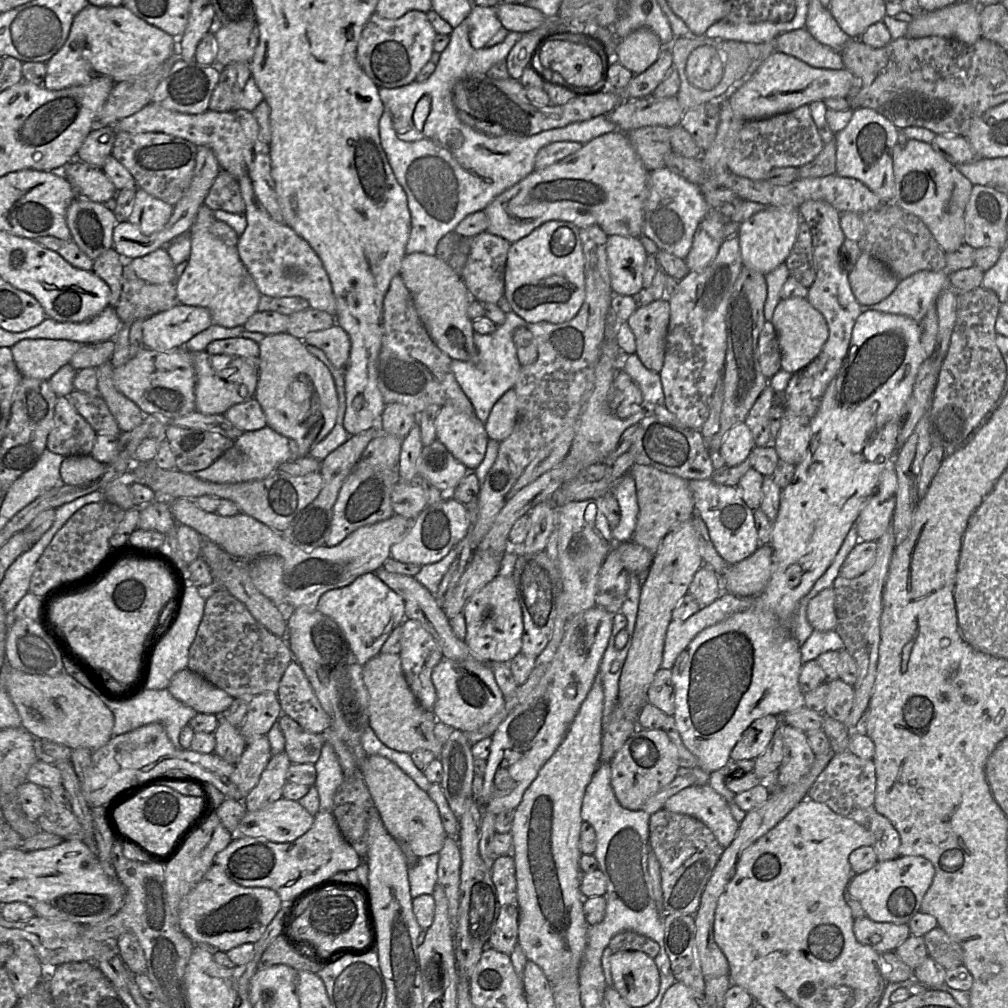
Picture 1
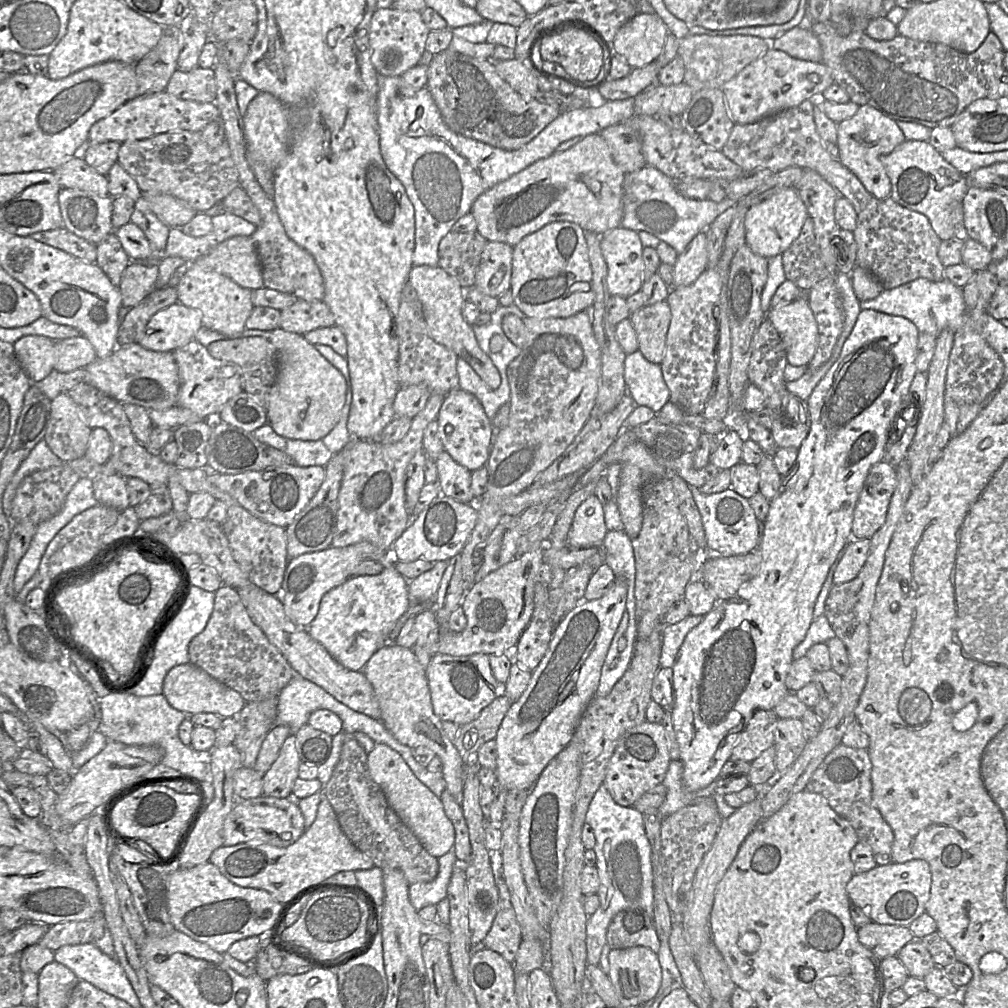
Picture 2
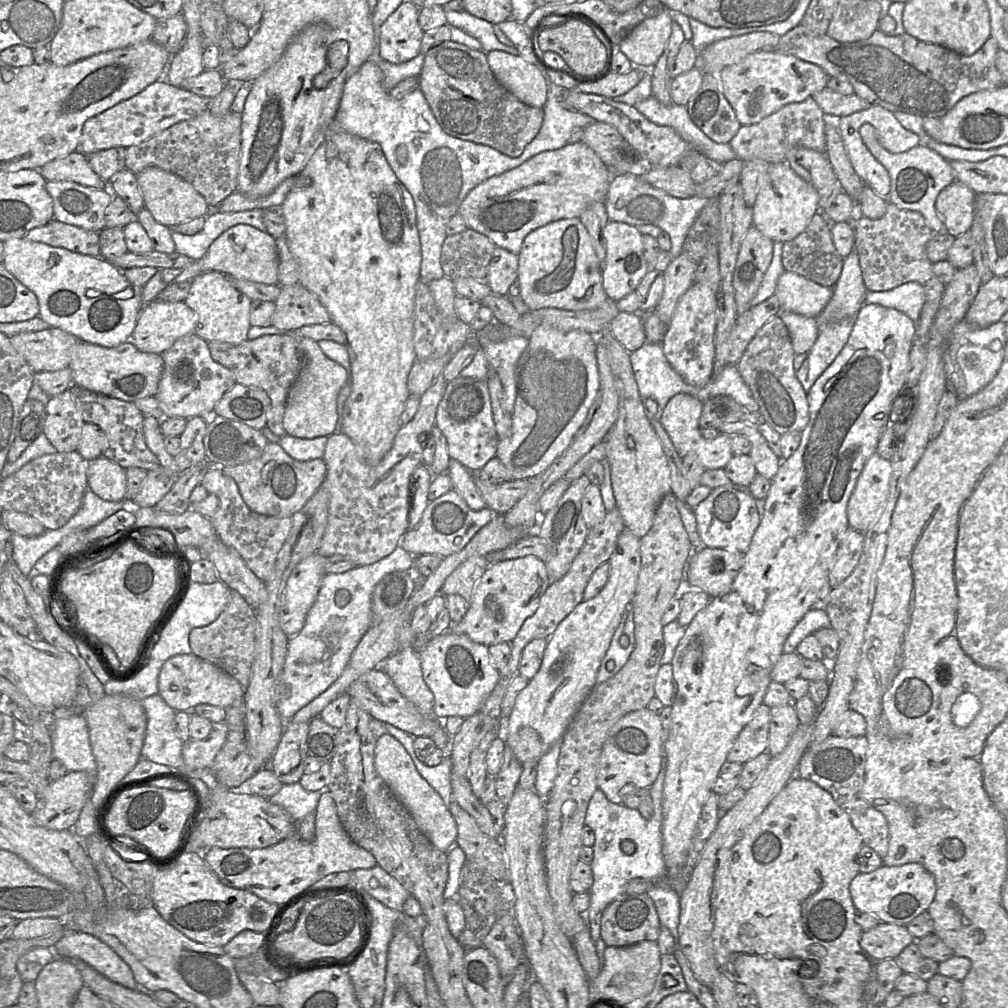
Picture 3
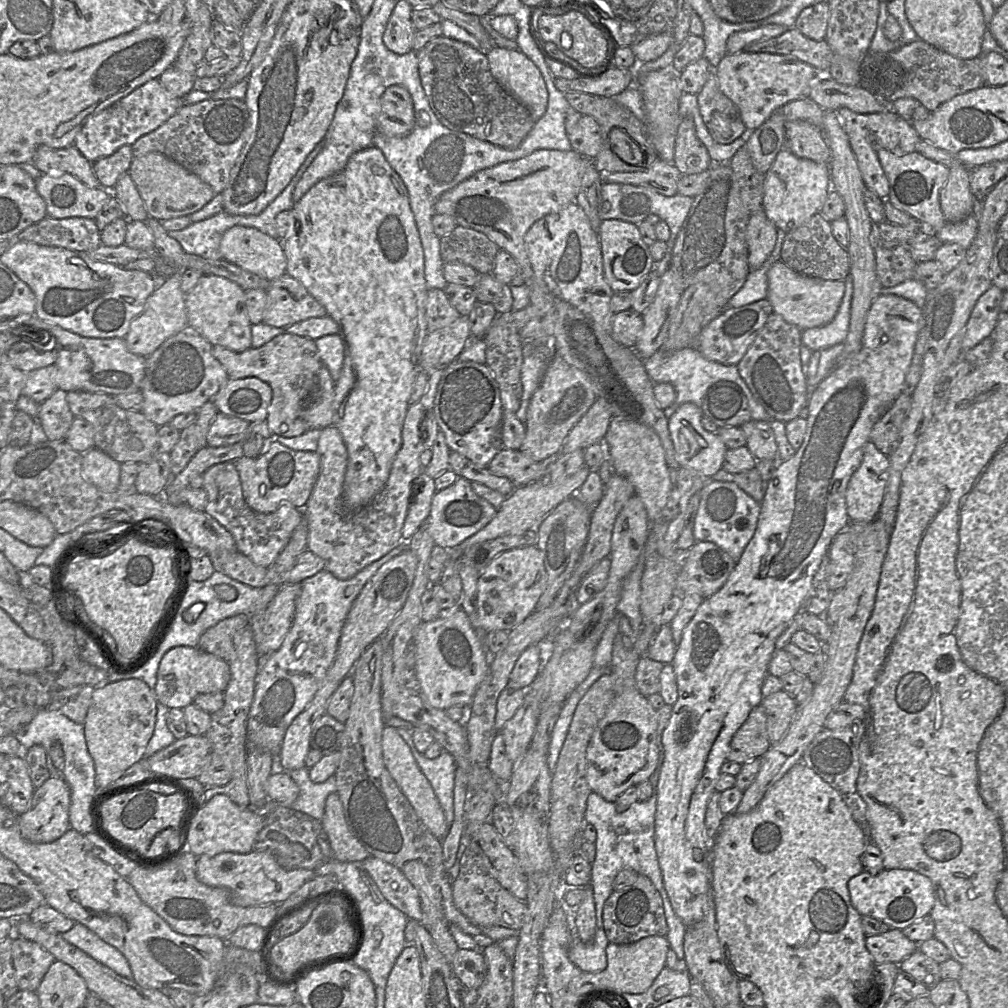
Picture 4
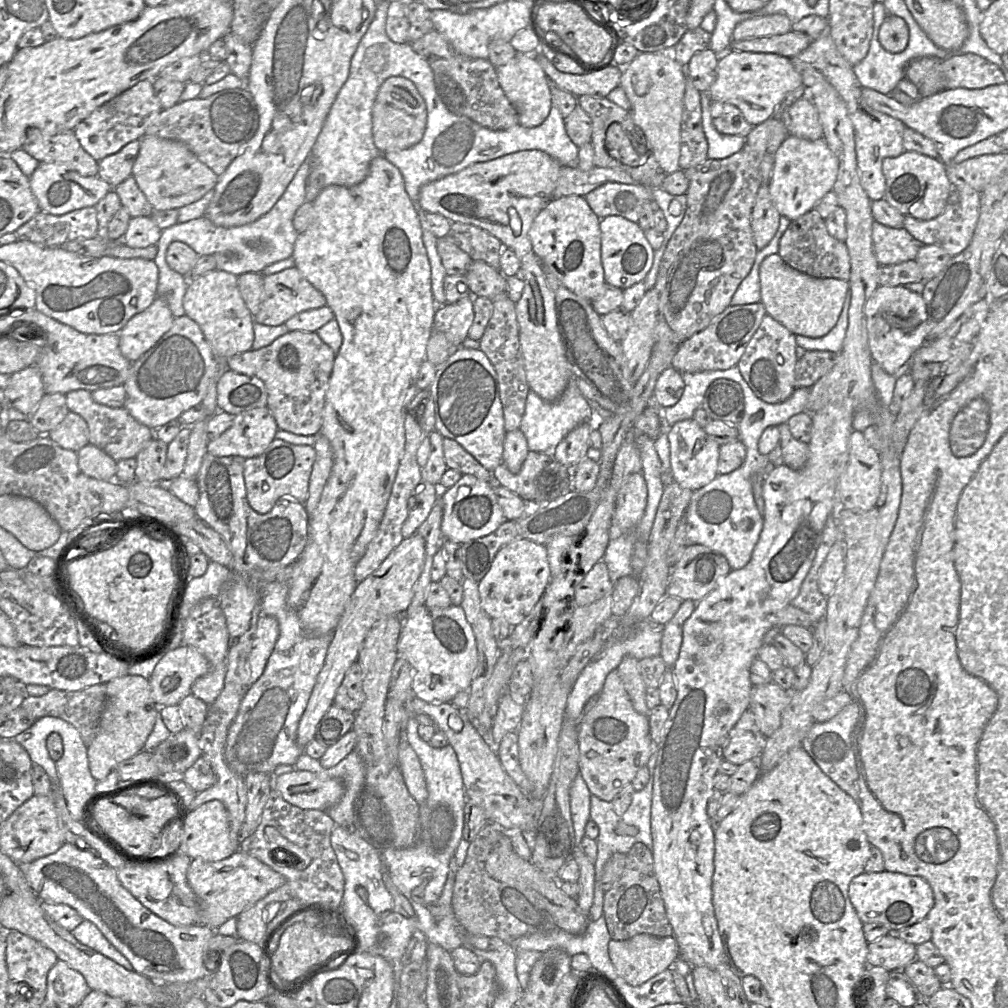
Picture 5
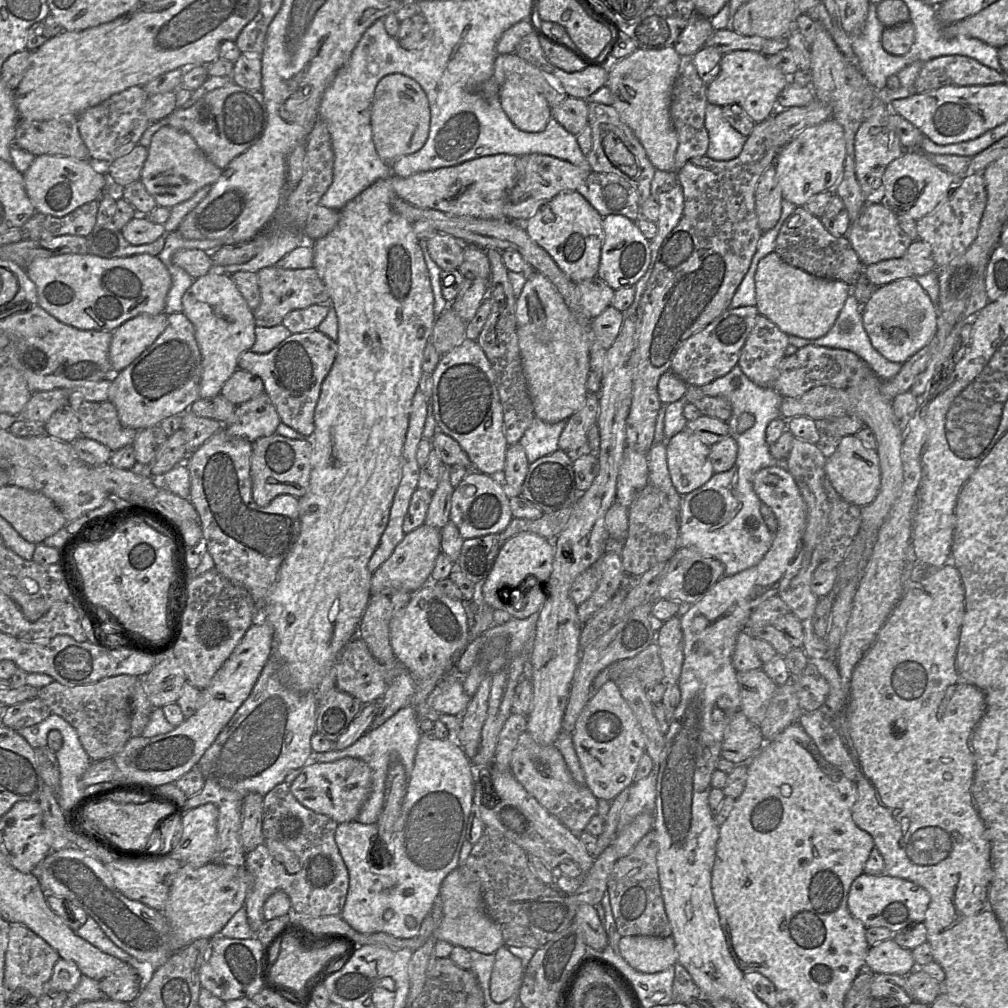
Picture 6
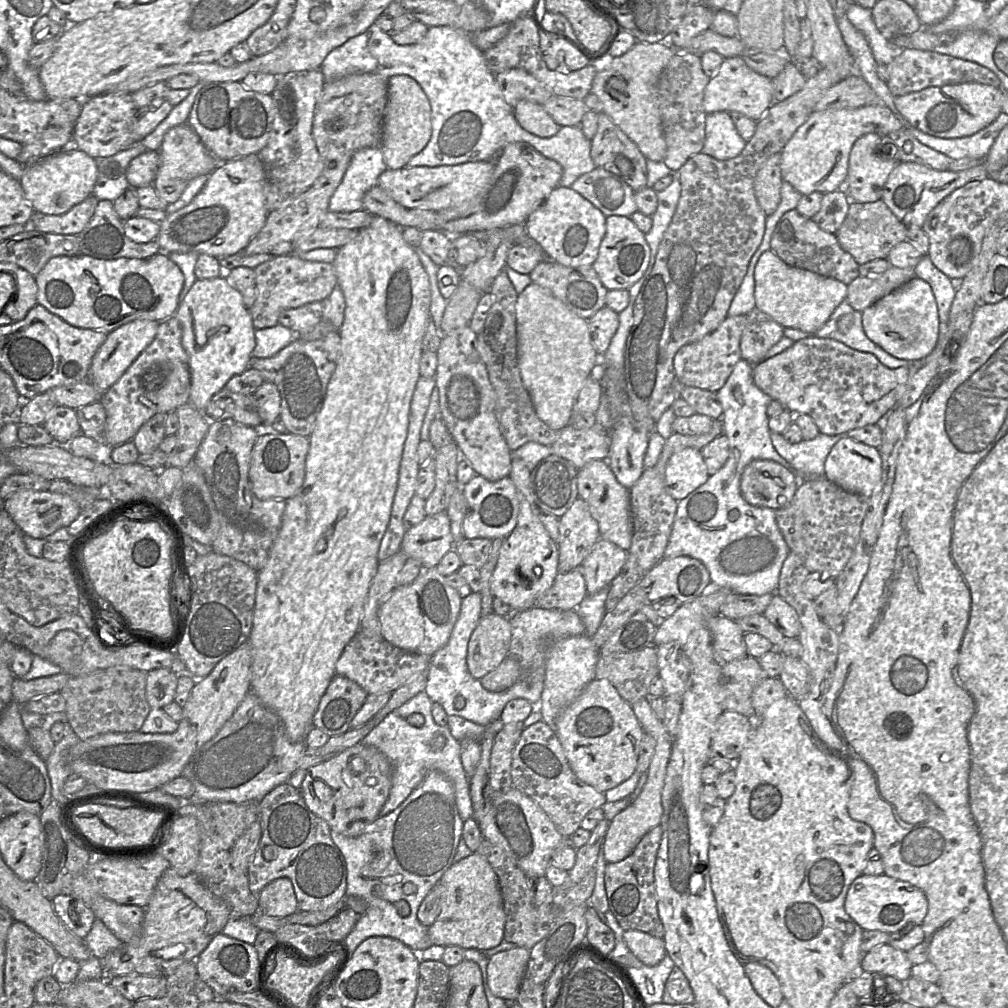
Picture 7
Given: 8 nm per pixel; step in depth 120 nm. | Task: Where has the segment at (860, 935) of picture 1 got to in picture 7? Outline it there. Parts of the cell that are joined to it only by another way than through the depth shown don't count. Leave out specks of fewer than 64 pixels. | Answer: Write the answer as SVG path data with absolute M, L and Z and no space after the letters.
M885 943L864 953L860 961L860 971L884 976L893 976L906 982L911 976L913 964L907 952Z

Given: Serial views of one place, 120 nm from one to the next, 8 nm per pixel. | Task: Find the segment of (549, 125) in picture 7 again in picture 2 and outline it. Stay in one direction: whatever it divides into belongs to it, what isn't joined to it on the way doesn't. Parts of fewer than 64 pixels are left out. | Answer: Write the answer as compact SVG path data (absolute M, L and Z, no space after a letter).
M497 60L494 67L498 74L525 98L534 98L538 90L538 78L544 76L529 60Z

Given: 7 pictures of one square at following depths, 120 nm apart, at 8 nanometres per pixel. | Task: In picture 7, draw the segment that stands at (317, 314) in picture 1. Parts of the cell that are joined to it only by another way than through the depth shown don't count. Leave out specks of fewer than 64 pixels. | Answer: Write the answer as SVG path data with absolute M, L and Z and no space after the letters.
M296 254L277 255L254 268L256 298L249 308L255 329L273 327L278 324L281 311L304 304L322 302L337 285L332 263L307 261Z

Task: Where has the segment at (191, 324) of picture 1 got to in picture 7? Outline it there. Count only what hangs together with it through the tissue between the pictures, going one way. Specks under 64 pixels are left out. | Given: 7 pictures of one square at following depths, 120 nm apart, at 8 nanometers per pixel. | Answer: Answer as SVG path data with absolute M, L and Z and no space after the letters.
M139 319L123 324L109 332L93 357L87 380L99 391L107 391L153 341L158 326L159 322L157 321Z

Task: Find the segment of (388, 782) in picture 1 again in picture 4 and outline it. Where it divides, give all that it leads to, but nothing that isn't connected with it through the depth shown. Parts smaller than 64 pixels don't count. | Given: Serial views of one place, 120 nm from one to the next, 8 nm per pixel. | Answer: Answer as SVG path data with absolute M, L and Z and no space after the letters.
M385 726L382 733L382 754L384 764L403 794L407 797L416 814L439 840L447 835L450 825L434 792L434 789L420 769L407 742L400 736L397 728Z

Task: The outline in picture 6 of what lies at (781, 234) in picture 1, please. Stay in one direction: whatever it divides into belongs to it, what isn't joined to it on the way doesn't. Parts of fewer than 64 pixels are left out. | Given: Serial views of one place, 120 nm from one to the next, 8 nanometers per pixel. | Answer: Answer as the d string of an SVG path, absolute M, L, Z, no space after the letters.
M832 117L799 132L777 155L776 176L784 200L804 206L814 195L833 191L839 182L846 157L842 126Z

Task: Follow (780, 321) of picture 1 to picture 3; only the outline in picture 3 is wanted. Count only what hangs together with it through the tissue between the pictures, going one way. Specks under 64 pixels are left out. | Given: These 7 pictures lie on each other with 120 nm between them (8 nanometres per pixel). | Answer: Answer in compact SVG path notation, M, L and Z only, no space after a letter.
M781 311L779 316L788 329L794 353L808 354L819 336L816 318L788 311Z

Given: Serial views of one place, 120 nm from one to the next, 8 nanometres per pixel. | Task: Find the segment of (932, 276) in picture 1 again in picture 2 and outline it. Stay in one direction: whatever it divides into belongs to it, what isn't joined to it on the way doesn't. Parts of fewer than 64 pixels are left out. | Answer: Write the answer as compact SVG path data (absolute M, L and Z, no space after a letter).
M917 278L890 290L883 290L874 299L861 301L860 308L904 317L910 320L920 333L928 333L935 337L944 329L955 332L966 322L966 306L962 289L945 278L937 282Z

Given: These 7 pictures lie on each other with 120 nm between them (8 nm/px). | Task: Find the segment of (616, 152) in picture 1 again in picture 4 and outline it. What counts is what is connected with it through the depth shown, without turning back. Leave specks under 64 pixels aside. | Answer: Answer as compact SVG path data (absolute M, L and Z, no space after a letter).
M538 149L522 158L477 171L444 192L434 204L434 214L449 215L458 226L484 233L514 257L529 289L529 320L542 318L554 307L555 296L533 271L525 246L525 234L543 216L575 201L583 174L592 163L593 159L574 150Z

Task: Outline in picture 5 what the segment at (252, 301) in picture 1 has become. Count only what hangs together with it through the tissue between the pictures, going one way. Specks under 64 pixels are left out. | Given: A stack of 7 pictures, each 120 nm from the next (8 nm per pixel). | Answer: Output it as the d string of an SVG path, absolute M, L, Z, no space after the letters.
M213 270L189 278L183 307L185 315L199 325L213 353L223 364L236 354L252 350L255 321L240 294L238 276Z

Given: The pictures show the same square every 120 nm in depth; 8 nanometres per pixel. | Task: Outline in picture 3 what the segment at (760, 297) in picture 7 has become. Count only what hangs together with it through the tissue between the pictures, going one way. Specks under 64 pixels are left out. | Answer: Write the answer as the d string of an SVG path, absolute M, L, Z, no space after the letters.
M784 271L778 278L774 295L779 299L782 311L816 318L832 298L833 288Z

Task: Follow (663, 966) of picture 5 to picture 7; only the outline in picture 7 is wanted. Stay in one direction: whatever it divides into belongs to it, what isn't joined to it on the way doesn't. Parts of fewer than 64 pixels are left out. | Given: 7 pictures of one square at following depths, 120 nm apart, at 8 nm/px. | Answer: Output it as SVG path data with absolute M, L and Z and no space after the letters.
M627 930L623 935L629 950L646 966L658 965L667 955L664 939L639 930Z

